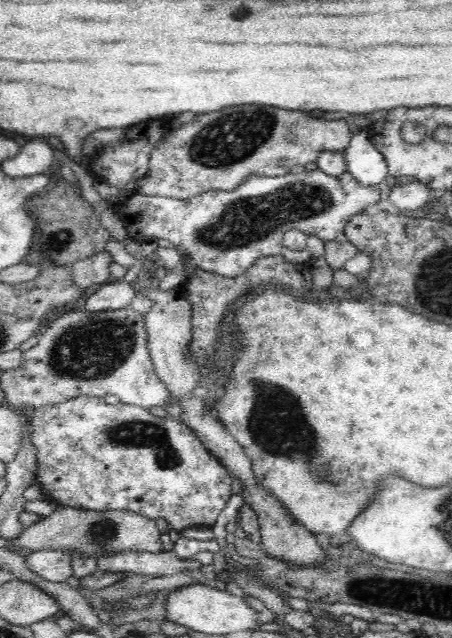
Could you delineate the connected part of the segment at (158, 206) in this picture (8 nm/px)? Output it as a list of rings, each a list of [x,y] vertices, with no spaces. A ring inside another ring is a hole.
[[[317,168],[311,172],[304,170],[297,174],[273,177],[249,175],[231,191],[208,190],[205,194],[187,199],[145,195],[134,189],[128,195],[111,201],[108,214],[115,213],[127,229],[128,237],[140,244],[157,242],[159,239],[170,241],[179,254],[188,254],[198,268],[232,278],[248,272],[257,259],[280,254],[282,240],[291,229],[298,229],[307,236],[316,235],[324,243],[344,239],[349,220],[361,214],[367,205],[375,205],[379,201],[379,193],[378,187],[361,186],[349,172],[330,176]]]

